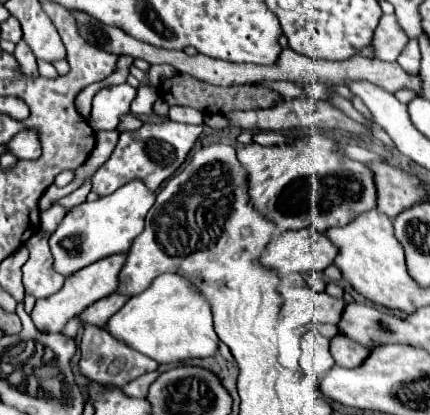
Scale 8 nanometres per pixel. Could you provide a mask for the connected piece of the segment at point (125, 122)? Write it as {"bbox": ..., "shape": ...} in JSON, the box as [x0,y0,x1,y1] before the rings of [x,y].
{"bbox":[117,113,143,132],"shape":[[[128,113],[120,118],[117,130],[120,132],[134,131],[136,129],[139,129],[142,126],[142,124],[143,123],[138,118]]]}

